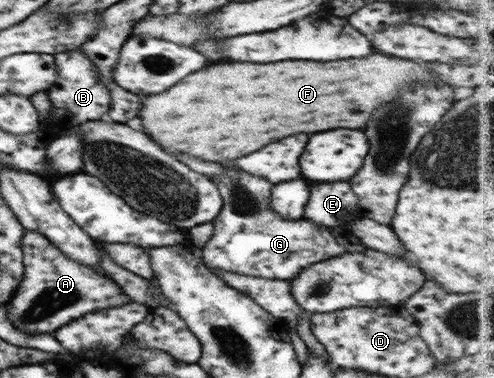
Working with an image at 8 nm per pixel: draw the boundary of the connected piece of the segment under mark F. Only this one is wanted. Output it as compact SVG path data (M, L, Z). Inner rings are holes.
M372 53L364 59L354 61L278 61L278 65L254 65L254 63L220 63L190 73L172 89L166 89L160 95L148 95L142 99L140 121L146 133L156 141L164 151L184 153L204 161L224 163L228 159L250 155L264 145L288 137L290 133L318 133L338 127L364 127L370 113L382 103L394 101L398 87L410 81L432 81L440 83L430 75L428 67L422 67L414 61L386 57Z

